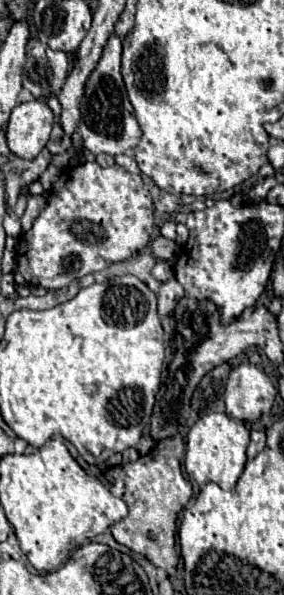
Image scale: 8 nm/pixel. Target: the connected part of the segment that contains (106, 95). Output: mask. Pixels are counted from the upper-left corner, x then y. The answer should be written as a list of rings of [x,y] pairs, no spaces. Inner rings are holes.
[[[112,35],[108,39],[108,45],[104,47],[104,53],[96,69],[92,71],[86,83],[86,93],[80,107],[82,119],[78,125],[78,133],[84,141],[84,147],[94,155],[98,153],[122,155],[122,153],[128,153],[140,141],[140,127],[134,117],[134,109],[128,101],[126,87],[120,75],[120,59],[122,59],[122,39]]]

